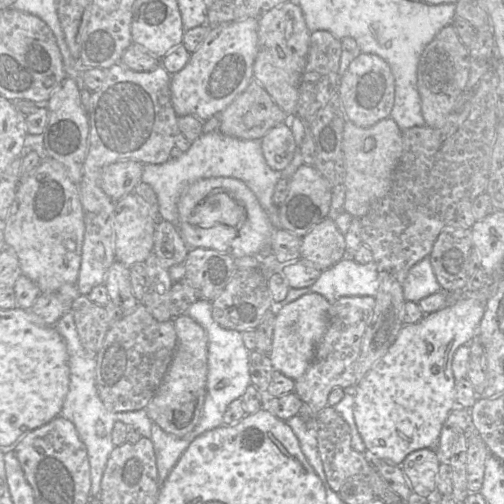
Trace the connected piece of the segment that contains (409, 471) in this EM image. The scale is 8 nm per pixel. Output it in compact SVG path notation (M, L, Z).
M431 448L410 453L401 464L413 492L423 498L436 490L439 466L437 452Z

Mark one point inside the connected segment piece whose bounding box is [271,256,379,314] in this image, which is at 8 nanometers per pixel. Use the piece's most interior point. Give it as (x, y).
(347, 277)

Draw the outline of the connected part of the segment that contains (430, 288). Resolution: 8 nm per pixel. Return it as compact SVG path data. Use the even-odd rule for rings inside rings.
M429 257L416 263L404 281L404 298L418 303L421 299L442 290L433 271Z

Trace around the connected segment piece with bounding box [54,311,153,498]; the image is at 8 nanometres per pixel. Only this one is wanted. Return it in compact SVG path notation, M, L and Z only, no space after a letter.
M71 311L64 313L54 327L65 341L68 352L69 387L64 399L60 416L71 421L85 444L90 463L91 498L99 497L101 481L110 453L115 445L112 441L112 430L115 422L123 422L129 427L134 427L142 437L152 436L152 420L145 409L128 412L112 412L101 401L96 387L96 358L97 353L87 350L78 335L74 317Z

